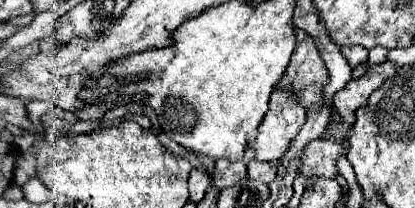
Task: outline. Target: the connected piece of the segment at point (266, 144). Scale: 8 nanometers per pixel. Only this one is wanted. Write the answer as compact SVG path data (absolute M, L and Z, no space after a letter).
M275 89L269 101L269 111L257 129L253 141L257 161L277 161L287 151L305 123L305 109L293 99L289 91Z

